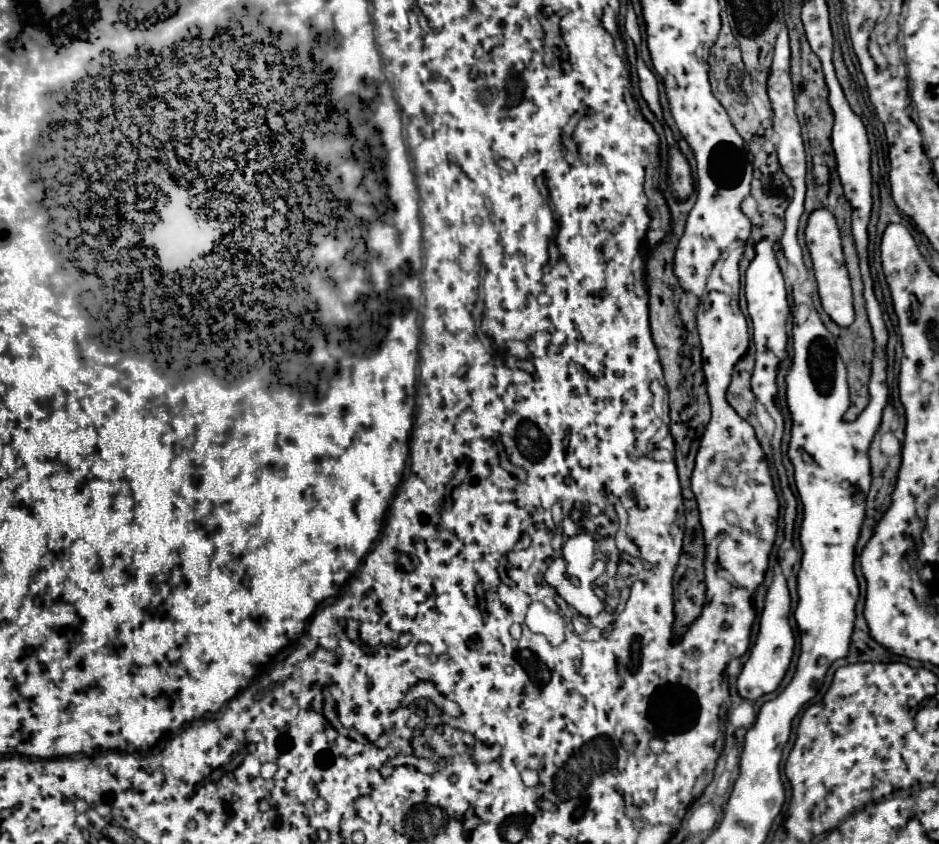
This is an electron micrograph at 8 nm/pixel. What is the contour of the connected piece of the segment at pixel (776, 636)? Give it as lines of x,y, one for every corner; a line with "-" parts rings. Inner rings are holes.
775,571
773,573
773,581
767,597
765,597
765,609
761,613
761,621
759,621
759,633
757,633
757,641
749,653
747,663
743,665
743,671
737,679
737,691
743,699
759,699
761,695
773,693
781,679
787,673
787,667
791,663
793,657
793,649
795,649
795,637
791,639
791,625
789,625
789,611
791,611
791,597
789,597
789,589
787,589
787,581
783,571

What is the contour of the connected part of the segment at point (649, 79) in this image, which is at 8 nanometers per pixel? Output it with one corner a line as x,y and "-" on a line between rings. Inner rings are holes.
639,57
639,61
637,61
637,73
639,73
639,87
641,87
643,99
649,103
649,108
656,117
663,117
658,81
641,57

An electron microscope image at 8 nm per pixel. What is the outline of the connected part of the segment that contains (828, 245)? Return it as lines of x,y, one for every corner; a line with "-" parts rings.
817,209
811,213
807,229
805,229
805,241
813,259
813,269
815,269
815,279
819,283
819,297
823,311
839,325
839,327
849,327
855,319
853,315
853,297
851,297
851,283
845,267
845,257
841,249
841,237
837,223
833,215
827,209

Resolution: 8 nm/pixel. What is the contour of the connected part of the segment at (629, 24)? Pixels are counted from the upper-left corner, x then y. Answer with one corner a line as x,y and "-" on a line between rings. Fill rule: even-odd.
633,7
628,8
625,17
625,29
629,37
633,40
634,44
638,47
642,42
642,37
637,21
636,13

